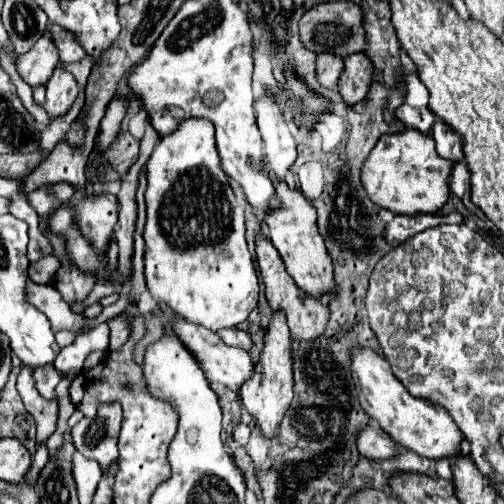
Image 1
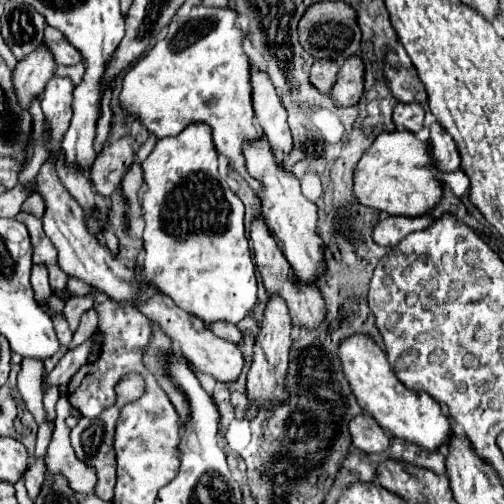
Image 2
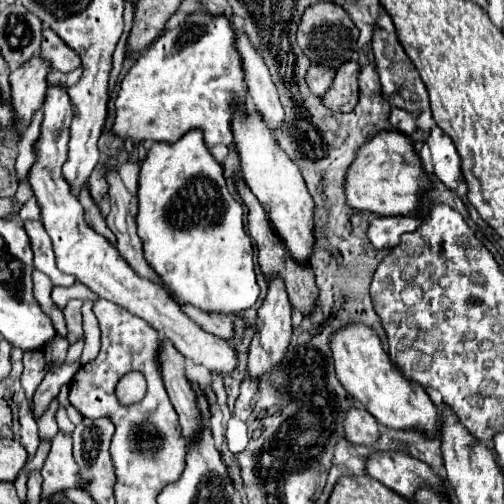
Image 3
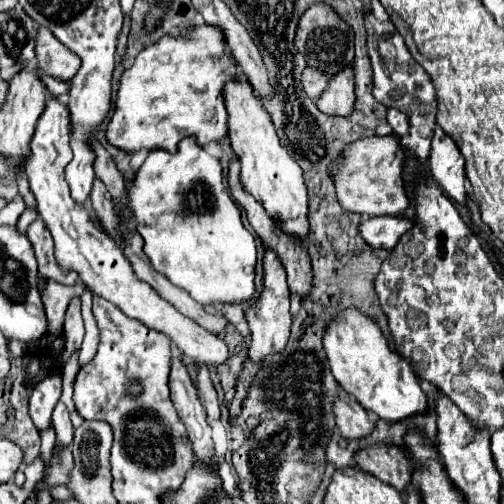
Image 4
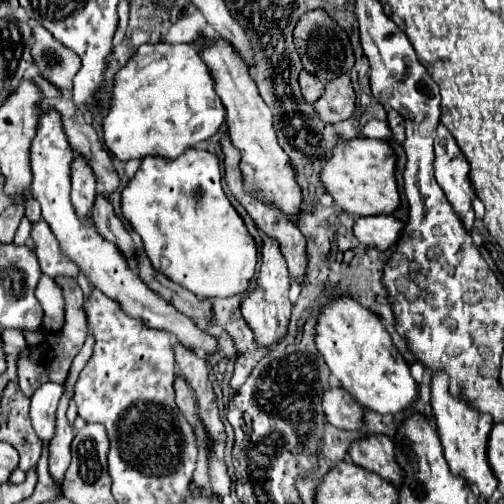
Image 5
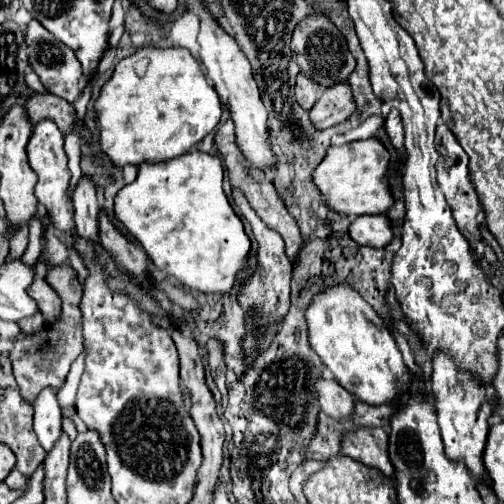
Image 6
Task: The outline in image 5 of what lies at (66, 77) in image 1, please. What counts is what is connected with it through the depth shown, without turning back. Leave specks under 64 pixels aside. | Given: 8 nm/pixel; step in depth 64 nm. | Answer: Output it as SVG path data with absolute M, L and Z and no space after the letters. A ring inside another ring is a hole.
M46 110L40 116L38 132L36 132L36 138L30 146L30 164L32 164L30 190L32 190L32 196L40 202L42 218L48 222L52 234L56 236L56 240L60 244L60 252L68 260L72 260L80 268L80 272L84 272L84 276L90 280L90 284L94 288L102 290L108 298L116 300L128 316L142 320L150 328L166 330L166 332L174 334L178 338L178 342L192 352L200 352L200 354L204 352L206 356L216 354L220 350L218 340L214 340L214 336L208 334L206 330L198 328L194 324L194 320L180 314L172 304L164 302L162 296L152 292L136 276L136 272L128 266L128 260L124 260L124 254L118 250L118 246L104 240L98 234L92 218L82 220L76 214L76 210L72 208L72 202L70 202L70 162L72 162L72 158L74 158L74 152L72 152L68 138L64 134L60 112Z

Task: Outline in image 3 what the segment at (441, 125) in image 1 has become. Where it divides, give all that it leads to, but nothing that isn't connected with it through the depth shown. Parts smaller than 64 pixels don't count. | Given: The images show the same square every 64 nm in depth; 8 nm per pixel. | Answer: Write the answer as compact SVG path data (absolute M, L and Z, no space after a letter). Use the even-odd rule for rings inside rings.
M438 126L432 128L428 146L432 152L432 162L434 162L434 172L436 176L450 188L456 188L456 182L462 178L460 172L460 156L456 152L456 146L450 136L446 136Z

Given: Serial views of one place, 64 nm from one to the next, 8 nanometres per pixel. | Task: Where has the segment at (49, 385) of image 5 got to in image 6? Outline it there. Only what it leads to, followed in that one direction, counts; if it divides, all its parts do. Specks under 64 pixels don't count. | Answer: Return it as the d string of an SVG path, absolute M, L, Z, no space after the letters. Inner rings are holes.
M44 388L36 400L34 400L34 432L42 444L42 448L48 452L52 444L60 438L62 430L62 410L56 402L56 388Z

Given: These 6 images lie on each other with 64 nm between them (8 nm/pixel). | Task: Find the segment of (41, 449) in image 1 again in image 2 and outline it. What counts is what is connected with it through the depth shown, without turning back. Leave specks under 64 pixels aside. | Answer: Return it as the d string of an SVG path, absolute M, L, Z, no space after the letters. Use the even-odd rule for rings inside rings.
M42 458L38 460L32 460L28 470L24 472L24 484L26 484L26 490L28 490L28 496L34 500L40 492L40 484L44 480L44 472L46 472L46 464Z

